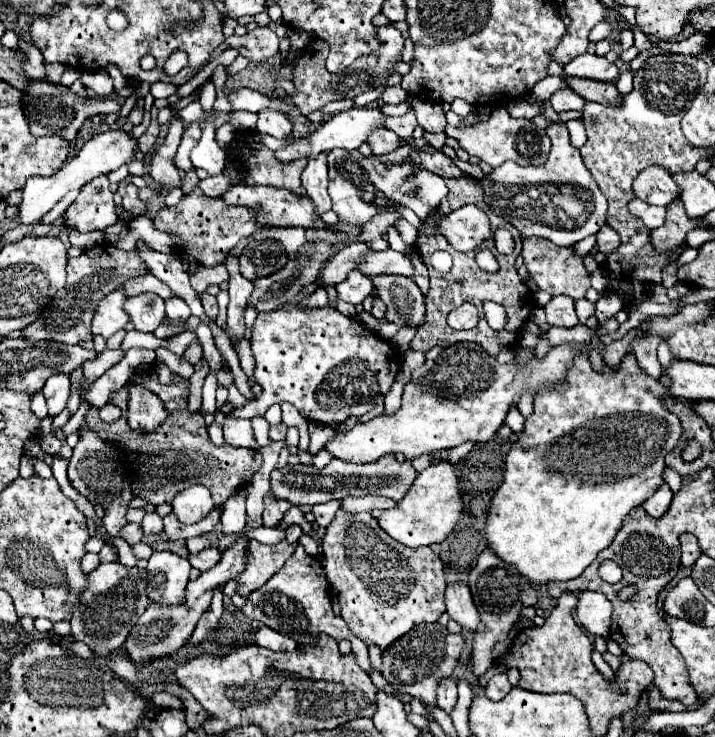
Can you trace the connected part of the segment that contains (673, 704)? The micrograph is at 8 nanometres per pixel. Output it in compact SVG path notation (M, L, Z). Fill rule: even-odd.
M649 690L649 704L651 704L651 708L655 708L655 710L671 710L671 712L681 712L681 710L685 710L683 702L665 700L665 698L661 698L661 694L659 694L657 690Z

